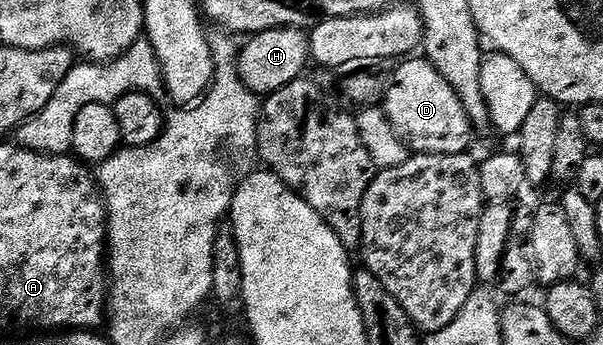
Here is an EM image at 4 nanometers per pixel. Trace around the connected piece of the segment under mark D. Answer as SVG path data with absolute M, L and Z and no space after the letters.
M407 58L392 76L385 88L382 108L387 111L389 122L400 138L411 147L412 153L440 156L461 154L471 147L473 129L457 90L445 82L445 78L425 58Z

